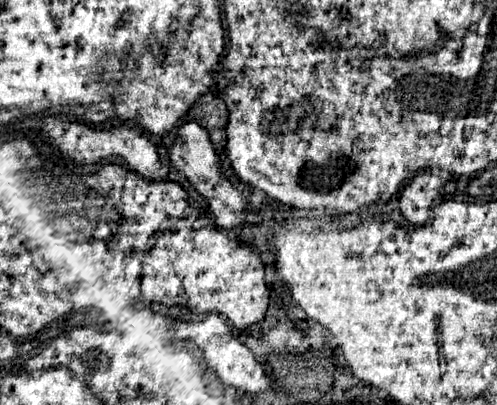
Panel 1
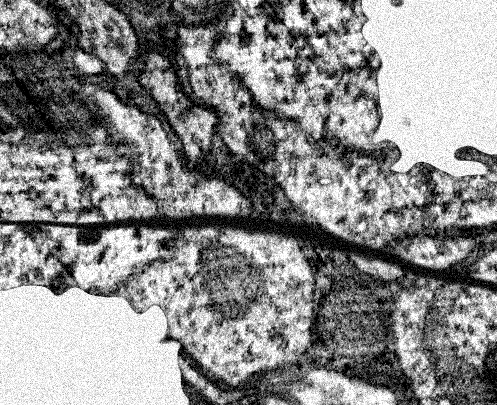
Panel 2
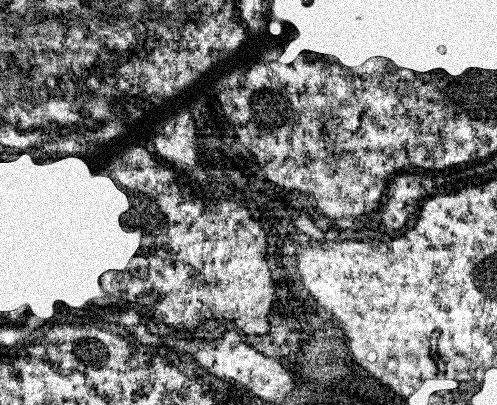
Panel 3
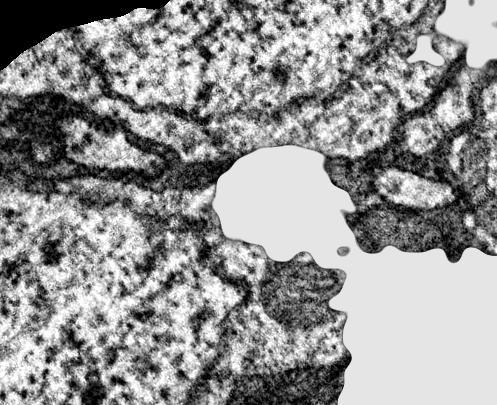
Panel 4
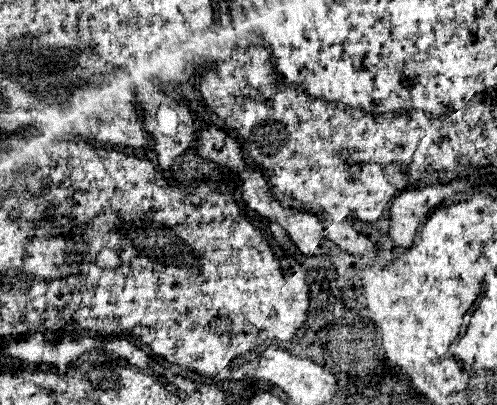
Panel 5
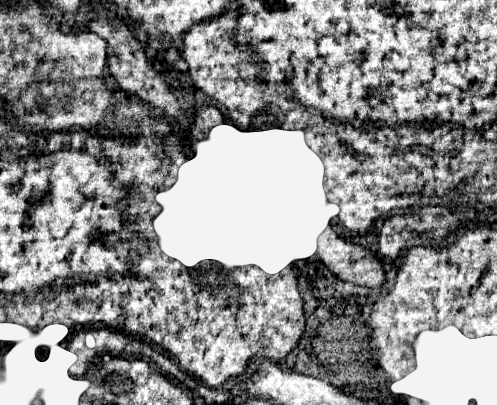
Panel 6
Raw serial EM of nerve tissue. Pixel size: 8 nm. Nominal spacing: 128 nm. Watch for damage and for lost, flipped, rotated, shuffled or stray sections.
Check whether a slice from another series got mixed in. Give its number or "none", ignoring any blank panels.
none

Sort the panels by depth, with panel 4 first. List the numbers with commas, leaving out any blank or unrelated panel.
4, 2, 6, 5, 3, 1

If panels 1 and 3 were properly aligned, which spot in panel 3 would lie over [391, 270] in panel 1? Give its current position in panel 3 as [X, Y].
[390, 265]

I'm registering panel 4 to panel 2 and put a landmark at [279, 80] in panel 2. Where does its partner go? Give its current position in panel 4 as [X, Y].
[197, 76]

